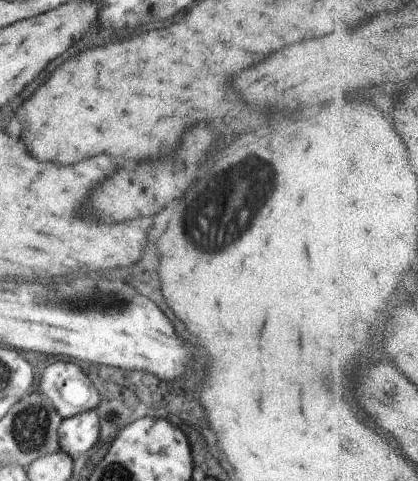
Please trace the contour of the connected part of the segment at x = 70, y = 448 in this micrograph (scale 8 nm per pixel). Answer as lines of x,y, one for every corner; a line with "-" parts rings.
96,409
62,418
58,435
60,450
75,459
95,447
95,443
99,441
99,432
99,415

